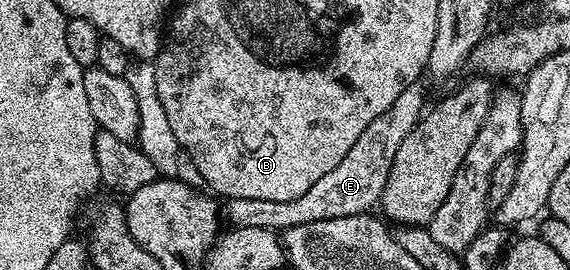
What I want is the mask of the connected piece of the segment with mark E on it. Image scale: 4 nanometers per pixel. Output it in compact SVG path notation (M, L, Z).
M415 82L406 87L406 89L403 90L401 95L398 96L398 99L394 100L393 104L391 104L390 108L386 110L382 115L378 116L377 119L373 121L373 123L368 124L366 128L362 130L362 133L360 136L358 136L358 139L354 140L353 147L350 148L348 152L346 152L346 156L343 157L342 163L338 164L337 167L332 168L330 172L326 172L325 176L322 176L321 179L317 181L313 185L313 187L310 188L309 191L304 192L302 196L297 198L297 200L288 200L288 201L270 201L270 200L246 200L245 198L234 198L231 199L228 203L228 214L226 210L226 216L228 219L228 216L232 223L230 223L233 227L250 227L250 228L262 228L263 230L271 230L273 232L283 232L288 230L290 227L296 227L298 224L310 224L315 221L319 220L326 220L326 219L344 219L346 216L352 216L352 215L360 215L364 213L369 213L372 209L375 209L377 207L377 204L379 203L379 200L381 198L382 192L385 190L386 186L386 180L389 178L389 170L392 167L393 164L393 158L397 154L398 148L402 144L402 140L406 138L406 136L409 135L409 132L413 130L413 128L417 125L417 123L420 121L425 106L424 106L424 92L421 88L421 83Z

